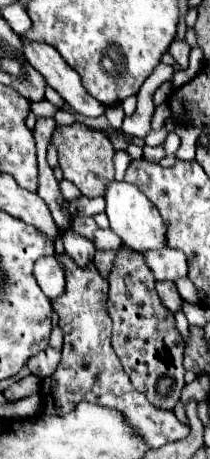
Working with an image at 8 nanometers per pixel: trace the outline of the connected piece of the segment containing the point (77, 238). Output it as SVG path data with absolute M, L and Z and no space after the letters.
M72 232L63 233L64 251L78 264L78 266L84 266L90 264L90 260L94 258L96 248L90 240L80 236L80 234L74 234Z

